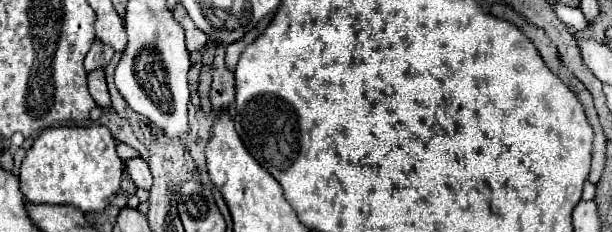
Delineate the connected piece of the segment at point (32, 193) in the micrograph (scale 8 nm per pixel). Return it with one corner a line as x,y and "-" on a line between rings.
50,127
26,151
20,167
20,191
30,203
74,205
84,213
102,211
120,189
122,169
116,141
106,127

